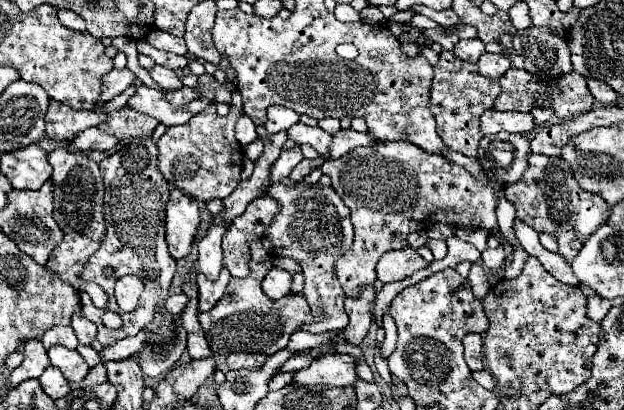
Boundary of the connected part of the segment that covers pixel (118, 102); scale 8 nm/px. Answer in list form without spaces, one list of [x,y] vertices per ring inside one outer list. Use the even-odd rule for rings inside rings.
[[[135,85],[130,86],[121,93],[119,96],[116,96],[113,100],[109,101],[108,103],[104,104],[100,110],[105,113],[109,113],[124,107],[127,103],[127,100],[135,94],[136,87]]]

